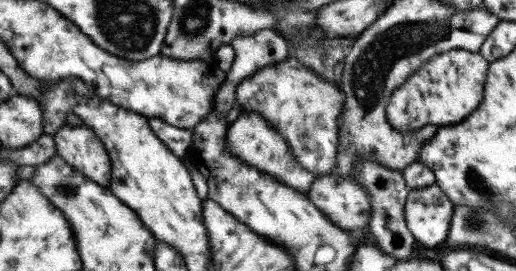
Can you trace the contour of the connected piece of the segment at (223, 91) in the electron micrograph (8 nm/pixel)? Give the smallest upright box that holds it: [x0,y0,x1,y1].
[214,28,290,115]

